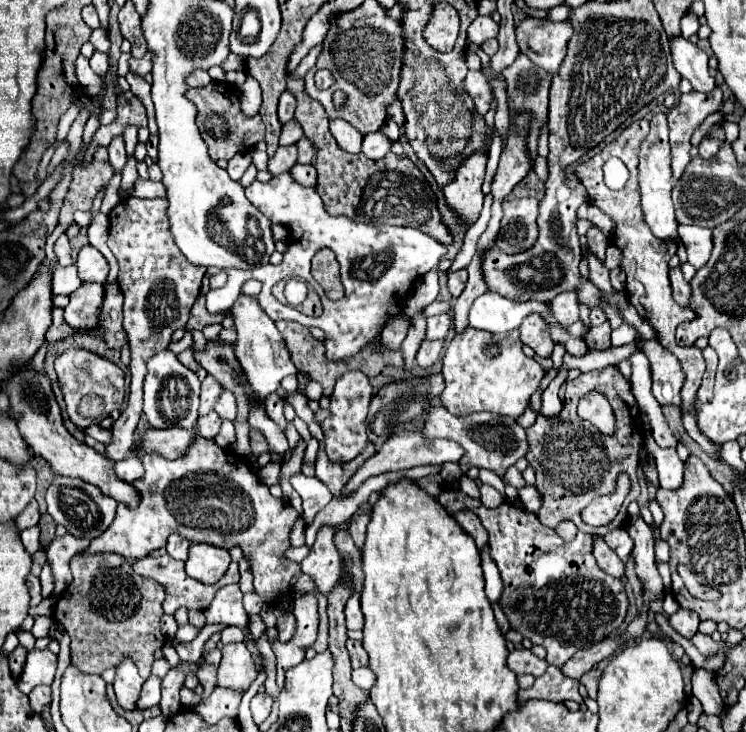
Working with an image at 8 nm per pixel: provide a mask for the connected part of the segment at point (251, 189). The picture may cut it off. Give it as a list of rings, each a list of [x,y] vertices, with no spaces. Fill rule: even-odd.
[[[288,172],[274,176],[270,182],[258,182],[254,180],[246,188],[248,200],[274,224],[286,224],[290,230],[288,238],[288,250],[284,254],[284,260],[278,266],[262,266],[262,268],[250,268],[250,270],[236,270],[236,268],[208,268],[208,278],[216,276],[218,272],[228,274],[228,284],[220,290],[210,290],[206,294],[206,308],[214,308],[214,304],[226,304],[226,308],[232,306],[236,300],[242,282],[254,278],[264,284],[258,300],[264,306],[264,312],[276,322],[276,320],[294,320],[306,328],[320,328],[330,342],[324,342],[326,356],[330,360],[340,360],[354,356],[360,348],[364,348],[368,342],[374,340],[374,336],[382,330],[382,324],[386,324],[392,316],[400,314],[406,304],[406,292],[410,292],[412,284],[422,278],[426,272],[438,266],[438,262],[446,256],[448,248],[434,240],[432,236],[426,236],[420,230],[404,228],[404,226],[374,226],[374,224],[362,224],[354,222],[348,216],[328,216],[324,210],[322,198],[318,196],[318,190],[314,186],[302,186],[298,184]],[[320,248],[330,248],[336,254],[336,260],[340,264],[341,282],[344,284],[344,298],[342,300],[328,300],[322,292],[322,286],[312,278],[310,274],[310,260]],[[288,278],[304,278],[312,288],[318,292],[324,314],[320,318],[308,318],[291,306],[286,306],[277,301],[272,294],[272,287],[280,280]]]

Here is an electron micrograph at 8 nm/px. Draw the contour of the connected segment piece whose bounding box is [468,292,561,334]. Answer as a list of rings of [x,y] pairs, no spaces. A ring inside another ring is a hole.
[[[484,292],[478,296],[470,308],[470,326],[494,332],[494,334],[506,334],[520,328],[524,316],[530,312],[539,313],[549,326],[561,326],[545,303],[528,301],[524,304],[516,304],[508,298],[498,296],[496,292]]]

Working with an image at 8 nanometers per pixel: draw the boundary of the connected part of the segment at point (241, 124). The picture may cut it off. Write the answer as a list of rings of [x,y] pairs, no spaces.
[[[212,82],[206,88],[188,90],[188,98],[198,106],[198,128],[202,132],[204,142],[208,144],[212,160],[220,160],[220,158],[230,160],[234,154],[248,152],[252,150],[252,146],[264,140],[262,118],[258,114],[252,118],[246,116],[240,108],[240,100],[236,92],[238,90],[234,86],[218,84],[218,82]]]

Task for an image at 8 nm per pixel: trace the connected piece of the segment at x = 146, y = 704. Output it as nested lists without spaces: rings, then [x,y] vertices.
[[[150,676],[144,682],[142,696],[138,700],[138,708],[150,708],[150,706],[156,706],[160,702],[160,684],[162,684],[162,680],[156,676]]]

